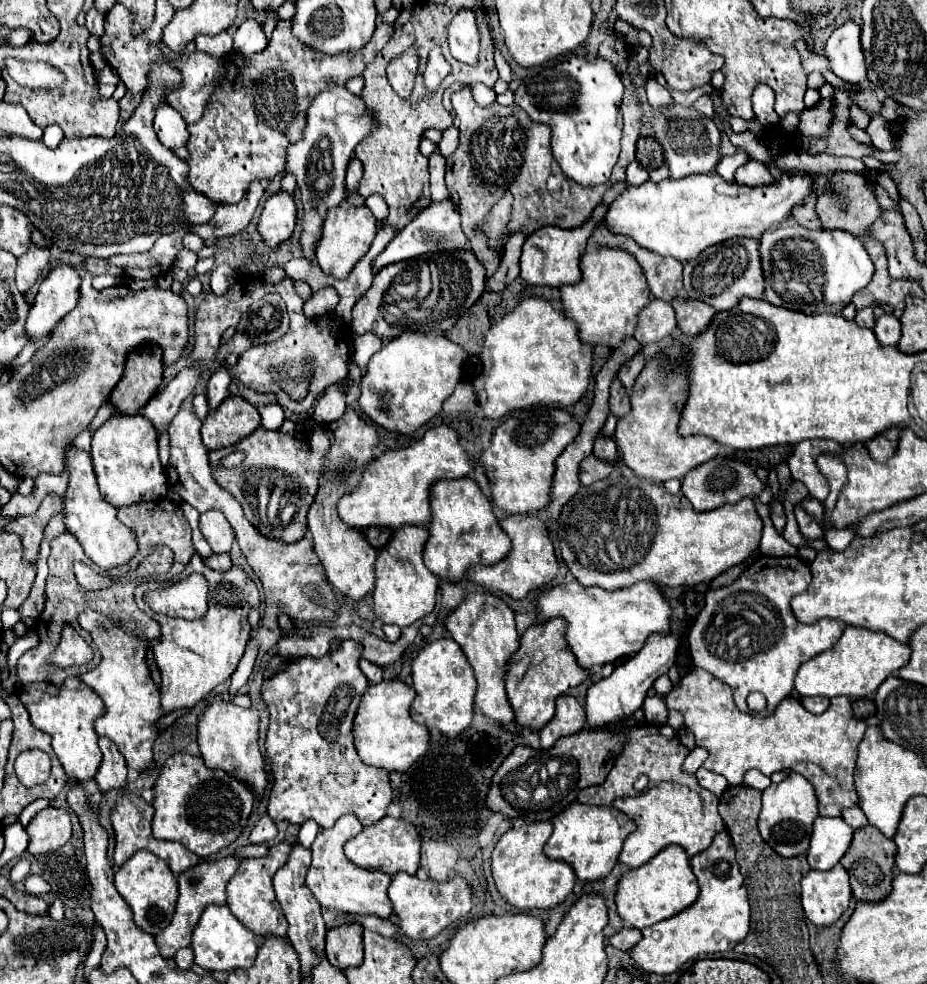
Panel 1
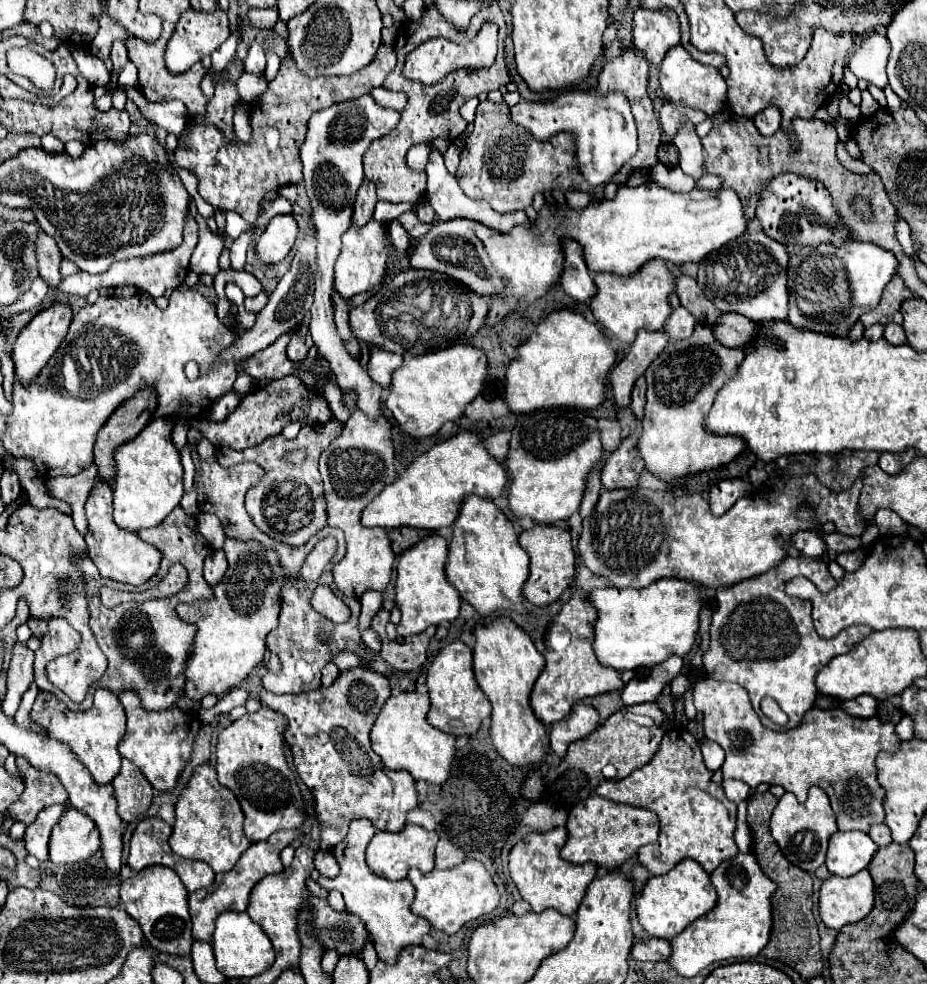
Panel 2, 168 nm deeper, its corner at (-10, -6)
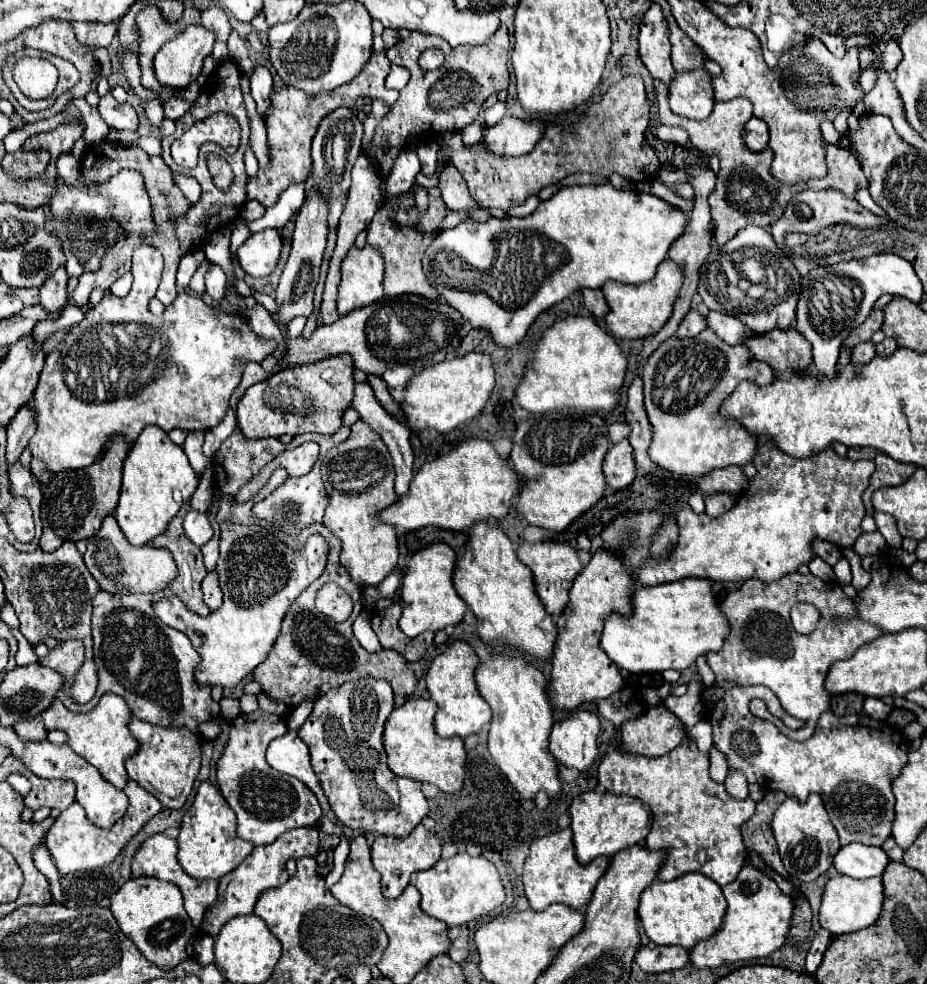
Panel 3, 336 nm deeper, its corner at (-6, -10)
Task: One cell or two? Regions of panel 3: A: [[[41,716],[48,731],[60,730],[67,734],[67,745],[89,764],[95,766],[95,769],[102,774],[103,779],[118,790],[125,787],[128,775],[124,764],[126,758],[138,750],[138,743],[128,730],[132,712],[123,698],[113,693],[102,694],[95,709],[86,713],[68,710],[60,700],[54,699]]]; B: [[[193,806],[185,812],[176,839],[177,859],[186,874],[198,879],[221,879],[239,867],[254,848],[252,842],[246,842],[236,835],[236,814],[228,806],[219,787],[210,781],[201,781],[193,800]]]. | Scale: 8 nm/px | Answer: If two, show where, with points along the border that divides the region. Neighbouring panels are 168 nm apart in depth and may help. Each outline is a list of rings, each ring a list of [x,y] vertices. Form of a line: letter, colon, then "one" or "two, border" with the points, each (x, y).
A: one
B: one

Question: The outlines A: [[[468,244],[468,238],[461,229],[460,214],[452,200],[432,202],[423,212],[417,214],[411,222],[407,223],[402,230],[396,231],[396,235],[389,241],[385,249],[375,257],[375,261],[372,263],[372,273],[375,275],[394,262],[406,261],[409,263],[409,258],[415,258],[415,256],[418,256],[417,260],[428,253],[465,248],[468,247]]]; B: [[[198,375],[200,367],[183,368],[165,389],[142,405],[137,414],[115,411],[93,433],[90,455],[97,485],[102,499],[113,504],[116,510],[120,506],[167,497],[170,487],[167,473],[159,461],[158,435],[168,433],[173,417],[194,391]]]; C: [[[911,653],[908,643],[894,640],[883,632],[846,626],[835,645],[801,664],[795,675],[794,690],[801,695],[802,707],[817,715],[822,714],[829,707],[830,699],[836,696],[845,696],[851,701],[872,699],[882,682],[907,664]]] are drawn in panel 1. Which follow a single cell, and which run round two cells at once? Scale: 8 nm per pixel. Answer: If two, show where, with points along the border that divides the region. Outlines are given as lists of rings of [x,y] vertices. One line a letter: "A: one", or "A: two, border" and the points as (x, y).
A: one
B: two, border (138, 413), (152, 425), (158, 434)
C: two, border (801, 697), (819, 695), (829, 699)

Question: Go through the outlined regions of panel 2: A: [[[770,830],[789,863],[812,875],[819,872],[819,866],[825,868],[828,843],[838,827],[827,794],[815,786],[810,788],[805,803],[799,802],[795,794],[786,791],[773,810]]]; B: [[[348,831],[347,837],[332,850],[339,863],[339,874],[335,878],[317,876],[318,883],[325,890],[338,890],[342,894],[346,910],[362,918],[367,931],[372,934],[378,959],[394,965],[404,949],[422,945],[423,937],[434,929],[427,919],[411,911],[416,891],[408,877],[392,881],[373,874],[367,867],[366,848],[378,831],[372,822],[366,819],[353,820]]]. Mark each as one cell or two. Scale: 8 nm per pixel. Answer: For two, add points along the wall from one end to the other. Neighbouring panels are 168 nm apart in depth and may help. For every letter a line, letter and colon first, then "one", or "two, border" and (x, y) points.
A: one
B: one

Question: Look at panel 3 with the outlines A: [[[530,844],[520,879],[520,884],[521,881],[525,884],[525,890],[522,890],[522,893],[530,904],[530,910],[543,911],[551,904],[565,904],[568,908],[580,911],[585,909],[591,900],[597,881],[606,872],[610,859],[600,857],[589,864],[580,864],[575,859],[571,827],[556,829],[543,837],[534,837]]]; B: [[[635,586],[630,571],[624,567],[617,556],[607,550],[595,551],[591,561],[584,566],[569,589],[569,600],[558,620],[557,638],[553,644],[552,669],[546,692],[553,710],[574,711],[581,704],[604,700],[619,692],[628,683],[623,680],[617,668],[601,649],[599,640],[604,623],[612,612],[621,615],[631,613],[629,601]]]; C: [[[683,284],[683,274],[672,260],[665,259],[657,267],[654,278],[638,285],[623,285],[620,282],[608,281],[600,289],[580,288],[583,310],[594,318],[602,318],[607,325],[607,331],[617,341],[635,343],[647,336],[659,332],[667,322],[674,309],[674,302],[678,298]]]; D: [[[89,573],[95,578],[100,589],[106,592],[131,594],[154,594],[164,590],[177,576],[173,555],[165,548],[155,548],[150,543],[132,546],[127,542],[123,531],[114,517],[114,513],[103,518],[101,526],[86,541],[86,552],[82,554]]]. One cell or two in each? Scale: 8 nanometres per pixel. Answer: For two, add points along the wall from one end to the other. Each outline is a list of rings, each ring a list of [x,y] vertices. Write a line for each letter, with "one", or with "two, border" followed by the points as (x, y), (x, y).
A: one
B: one
C: two, border (600, 288), (607, 305), (604, 318)
D: one

